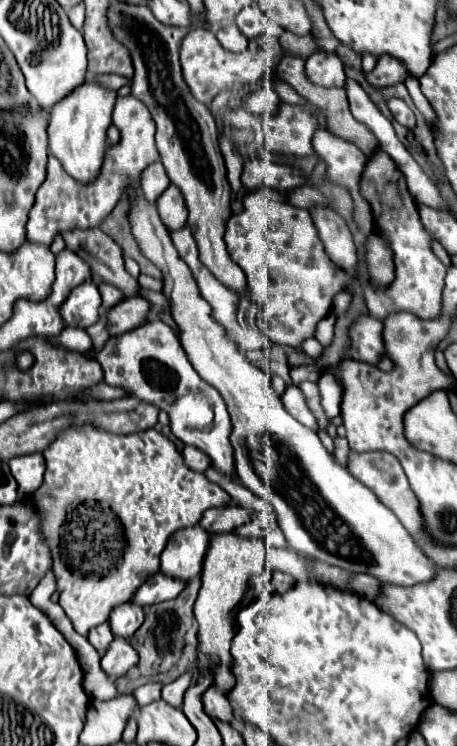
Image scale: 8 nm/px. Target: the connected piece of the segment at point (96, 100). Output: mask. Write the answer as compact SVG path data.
M92 78L76 88L70 96L60 100L50 110L48 120L48 146L50 152L60 160L66 174L70 174L80 184L92 184L102 170L106 144L106 130L112 124L112 108L116 102L116 92L98 86Z

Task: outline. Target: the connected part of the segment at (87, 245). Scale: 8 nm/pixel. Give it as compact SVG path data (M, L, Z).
M100 228L66 232L64 242L66 248L90 264L94 278L118 286L126 296L138 294L138 280L126 272L122 250Z

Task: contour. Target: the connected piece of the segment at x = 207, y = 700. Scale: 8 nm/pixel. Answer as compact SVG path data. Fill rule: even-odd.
M212 686L212 688L204 694L204 708L206 708L206 714L212 716L212 718L218 718L218 720L222 720L222 722L226 722L226 724L232 724L232 722L234 722L232 706L230 706L228 698L218 692L216 686Z

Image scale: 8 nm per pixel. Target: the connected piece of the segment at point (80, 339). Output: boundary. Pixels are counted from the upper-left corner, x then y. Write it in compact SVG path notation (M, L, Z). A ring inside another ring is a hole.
M66 328L62 330L62 334L58 338L48 338L52 344L58 344L58 346L64 346L68 350L74 350L74 352L88 352L92 350L92 340L88 336L86 330L82 328Z

